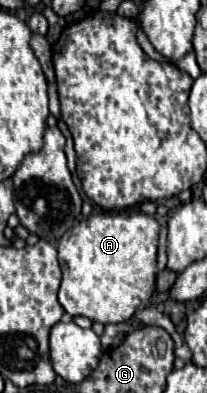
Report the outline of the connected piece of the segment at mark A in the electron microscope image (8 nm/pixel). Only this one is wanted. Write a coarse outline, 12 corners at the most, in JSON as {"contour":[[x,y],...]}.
{"contour":[[97,213],[59,241],[59,303],[129,321],[157,273],[159,223]]}

